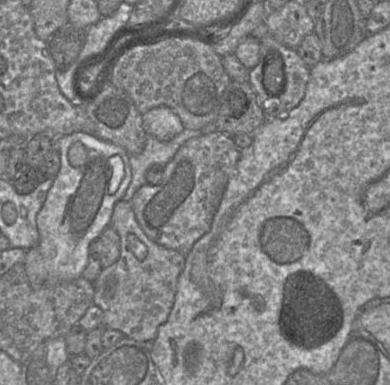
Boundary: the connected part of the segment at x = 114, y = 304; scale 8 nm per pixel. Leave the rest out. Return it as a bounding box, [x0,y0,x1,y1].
[93,201,185,343]

